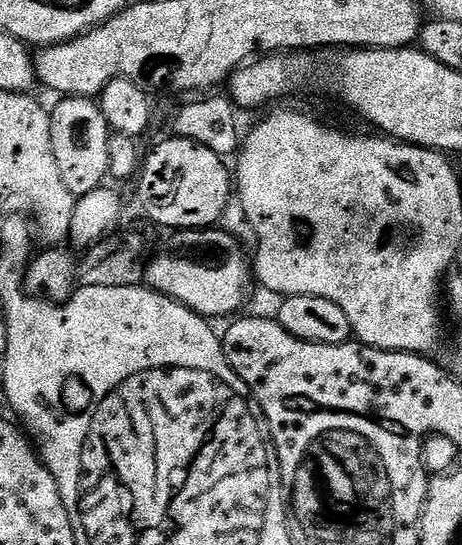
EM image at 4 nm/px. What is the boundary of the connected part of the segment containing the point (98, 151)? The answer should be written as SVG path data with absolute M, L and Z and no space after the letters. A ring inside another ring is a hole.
M60 97L50 111L53 156L57 156L57 168L61 168L61 180L76 199L85 197L109 178L109 140L112 128L99 110L98 101L89 98Z

